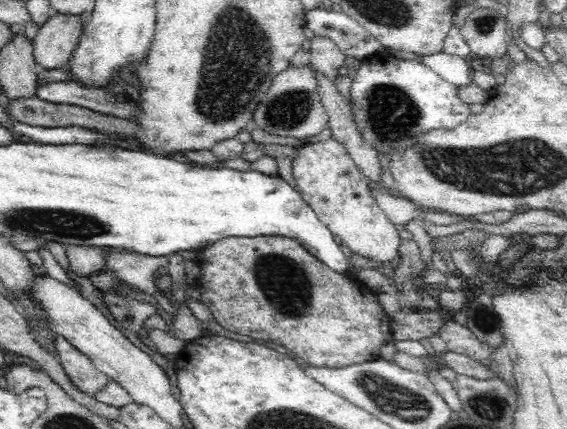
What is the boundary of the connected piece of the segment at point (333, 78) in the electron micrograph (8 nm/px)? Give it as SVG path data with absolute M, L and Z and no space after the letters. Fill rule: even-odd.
M312 38L310 64L326 82L338 83L338 78L345 76L345 60L345 55L332 42L324 38Z

